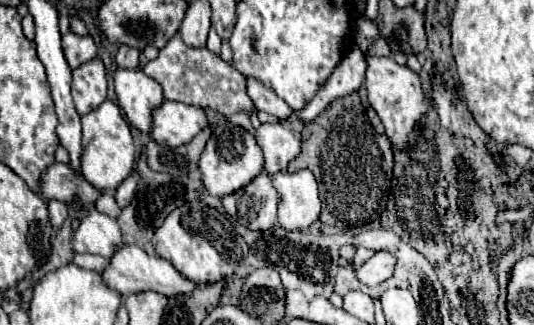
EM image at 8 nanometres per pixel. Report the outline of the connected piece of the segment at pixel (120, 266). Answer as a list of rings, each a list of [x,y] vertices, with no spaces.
[[[127,244],[121,246],[113,254],[109,268],[101,276],[109,288],[117,290],[123,296],[143,292],[143,290],[153,290],[153,292],[159,292],[165,296],[173,296],[173,294],[189,294],[195,288],[195,284],[191,280],[183,278],[167,260],[163,260],[159,256],[149,256],[139,246],[127,246]]]

